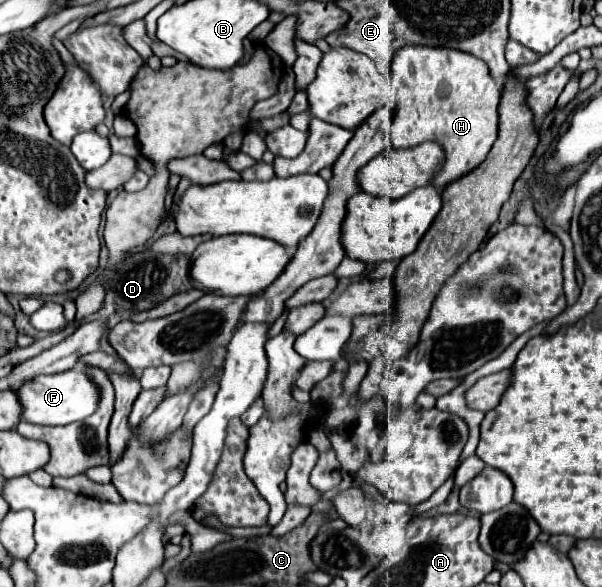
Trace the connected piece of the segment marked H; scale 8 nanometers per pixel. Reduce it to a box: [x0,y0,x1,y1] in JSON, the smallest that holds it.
[365,45,500,189]

